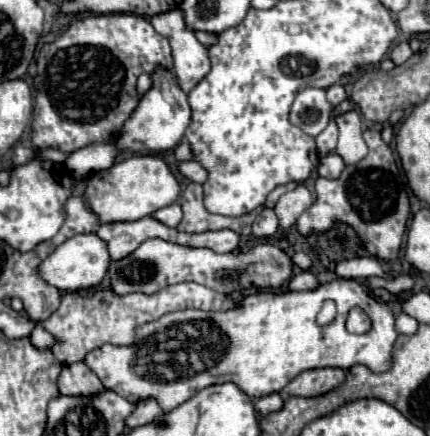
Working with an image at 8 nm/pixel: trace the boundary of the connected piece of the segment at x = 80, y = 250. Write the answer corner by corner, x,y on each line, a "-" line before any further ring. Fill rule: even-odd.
75,235
67,239
63,245
59,245
41,265
39,265
39,275
45,283
57,287
61,293
65,291
81,291
89,289
93,285
99,285
107,273
109,267
109,253
105,243
95,235

